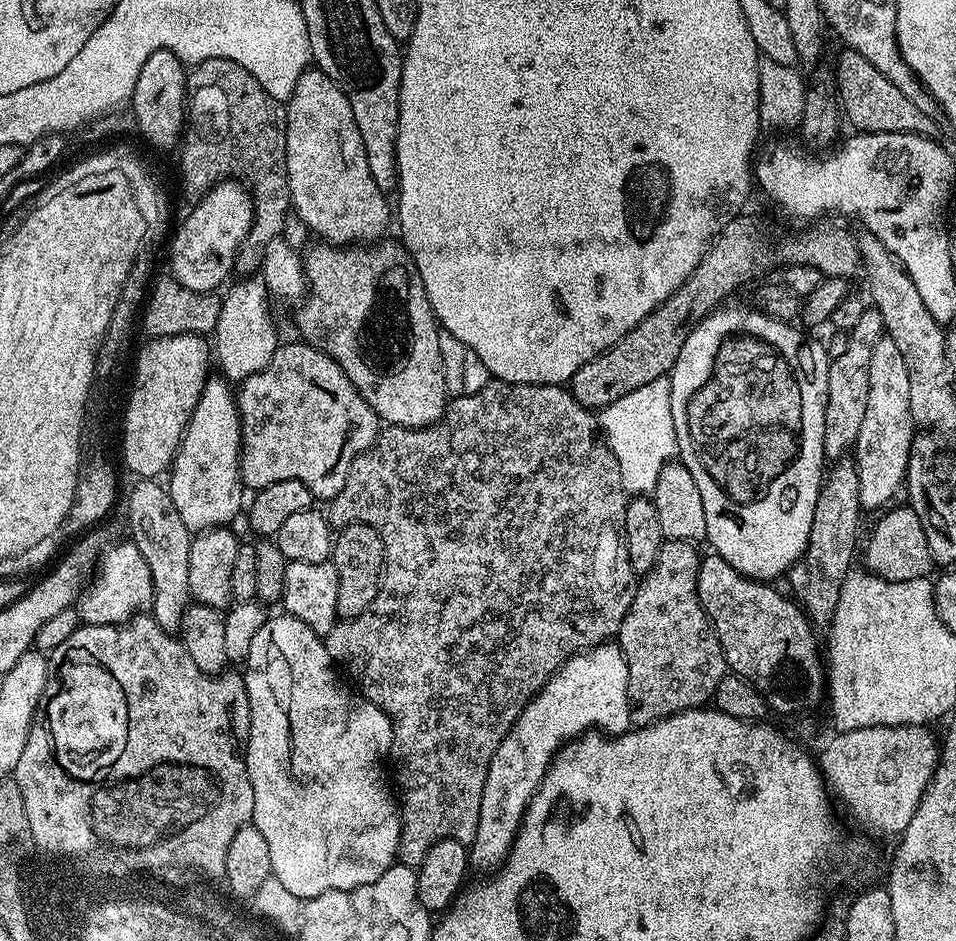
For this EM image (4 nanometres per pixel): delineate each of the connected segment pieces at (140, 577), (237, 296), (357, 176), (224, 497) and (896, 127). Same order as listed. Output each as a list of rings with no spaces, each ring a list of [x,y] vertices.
[[[131,542],[116,544],[104,557],[101,555],[100,573],[92,588],[85,587],[78,601],[81,621],[85,624],[123,624],[133,616],[143,613],[152,603],[152,579],[146,558]]]
[[[260,274],[240,278],[228,293],[223,293],[214,333],[214,360],[215,363],[216,360],[220,363],[219,371],[229,381],[239,382],[250,374],[258,374],[274,358],[278,339],[276,340],[276,324],[268,313],[268,300],[270,301],[270,293]]]
[[[308,67],[298,78],[294,94],[286,101],[288,125],[286,126],[286,182],[290,182],[292,212],[321,241],[333,246],[367,246],[379,241],[388,228],[390,200],[374,182],[370,162],[366,162],[366,146],[354,122],[348,96],[320,68]]]
[[[213,375],[204,384],[202,394],[198,398],[198,406],[193,410],[192,419],[184,428],[180,447],[176,449],[176,454],[172,458],[166,487],[174,502],[174,510],[178,510],[182,522],[186,522],[188,531],[193,534],[231,525],[233,523],[231,520],[239,512],[241,515],[246,504],[246,496],[244,500],[246,489],[244,483],[240,481],[240,411],[236,405],[236,392],[233,385],[223,375]]]
[[[844,50],[844,53],[837,58],[836,64],[834,63],[834,71],[836,90],[840,93],[840,106],[847,123],[849,120],[856,127],[853,129],[860,132],[916,132],[920,136],[930,137],[937,135],[933,117],[927,112],[918,110],[918,106],[914,106],[914,102],[910,102],[910,98],[906,98],[906,94],[902,94],[902,90],[898,90],[898,86],[894,86],[890,78],[886,78],[886,74],[882,74],[882,70],[874,70],[874,66],[870,66],[870,62],[862,58],[862,54]]]

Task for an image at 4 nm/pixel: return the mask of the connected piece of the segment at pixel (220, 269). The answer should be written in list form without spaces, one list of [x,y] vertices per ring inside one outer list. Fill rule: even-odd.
[[[229,178],[215,184],[201,200],[191,206],[193,208],[189,210],[188,217],[181,222],[172,240],[170,276],[186,286],[186,290],[212,294],[228,275],[233,275],[236,255],[252,228],[252,198],[243,183]]]

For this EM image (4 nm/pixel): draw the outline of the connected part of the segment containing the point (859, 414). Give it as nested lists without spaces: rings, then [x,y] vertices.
[[[865,310],[852,329],[846,332],[846,350],[828,365],[828,401],[826,402],[826,426],[824,427],[824,454],[835,462],[853,451],[858,430],[862,430],[862,418],[866,418],[866,394],[870,394],[870,357],[885,335],[884,315],[875,310]]]

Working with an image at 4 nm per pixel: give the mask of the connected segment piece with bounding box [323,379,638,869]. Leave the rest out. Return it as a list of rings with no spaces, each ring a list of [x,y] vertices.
[[[489,379],[487,383],[488,385],[485,388],[480,388],[477,392],[470,393],[469,396],[460,394],[449,399],[448,407],[444,409],[444,415],[428,428],[385,427],[380,435],[376,437],[376,443],[367,448],[363,454],[357,456],[356,461],[352,464],[350,474],[346,478],[346,486],[342,486],[342,490],[330,502],[330,508],[332,508],[330,520],[333,525],[343,526],[358,523],[374,526],[374,530],[378,530],[378,534],[382,538],[382,546],[384,547],[384,574],[380,577],[380,589],[374,598],[374,602],[370,602],[370,606],[366,606],[366,610],[362,610],[362,614],[353,616],[351,620],[340,620],[330,630],[330,634],[323,637],[323,642],[330,654],[330,658],[341,669],[344,667],[356,679],[357,685],[355,684],[355,687],[358,689],[359,695],[377,704],[392,719],[392,750],[390,756],[393,761],[396,759],[397,781],[395,780],[395,783],[398,785],[400,795],[398,800],[400,805],[400,841],[398,842],[396,854],[399,863],[405,864],[408,868],[419,869],[420,863],[424,861],[426,854],[430,850],[430,846],[434,846],[434,842],[439,840],[456,840],[459,844],[471,845],[478,830],[478,810],[482,806],[482,786],[486,786],[486,774],[490,766],[490,758],[494,758],[494,750],[498,750],[498,746],[506,738],[506,734],[512,729],[514,722],[520,717],[529,700],[560,669],[569,656],[572,656],[578,650],[592,648],[596,644],[611,641],[619,633],[622,618],[626,618],[626,610],[630,608],[630,602],[636,592],[638,580],[638,573],[627,562],[622,562],[626,493],[620,467],[614,458],[614,454],[603,439],[598,438],[597,417],[589,409],[584,408],[577,402],[567,387],[558,384],[507,384],[494,379]]]

